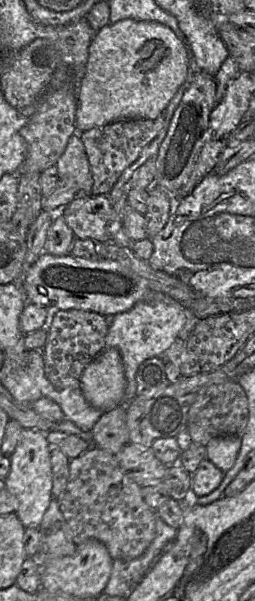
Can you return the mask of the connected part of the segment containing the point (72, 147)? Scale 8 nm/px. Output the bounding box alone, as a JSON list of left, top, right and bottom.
[56,134,93,196]

